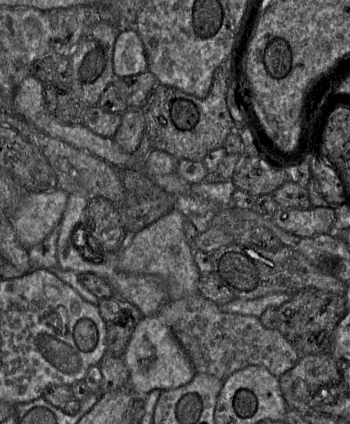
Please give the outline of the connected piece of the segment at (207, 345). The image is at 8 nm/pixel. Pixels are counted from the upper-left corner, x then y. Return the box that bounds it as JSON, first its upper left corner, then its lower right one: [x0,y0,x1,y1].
[156,293,300,380]

